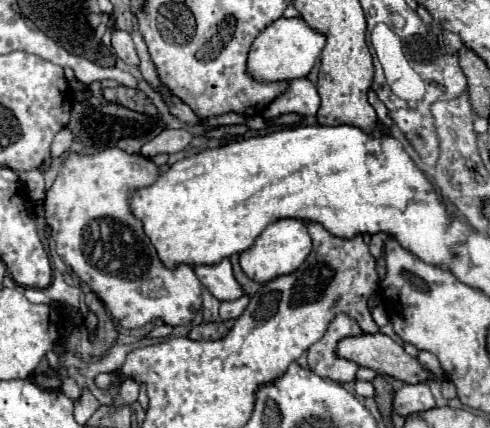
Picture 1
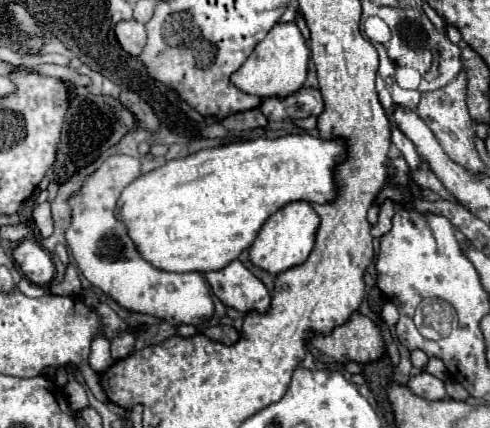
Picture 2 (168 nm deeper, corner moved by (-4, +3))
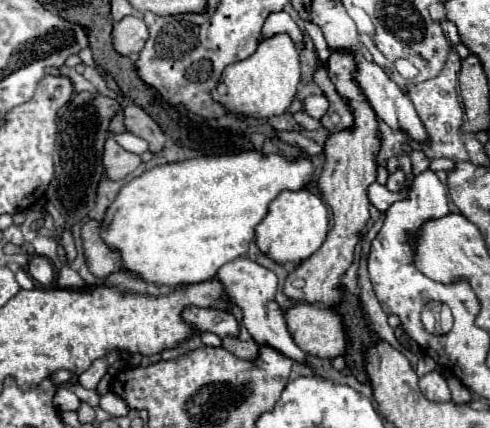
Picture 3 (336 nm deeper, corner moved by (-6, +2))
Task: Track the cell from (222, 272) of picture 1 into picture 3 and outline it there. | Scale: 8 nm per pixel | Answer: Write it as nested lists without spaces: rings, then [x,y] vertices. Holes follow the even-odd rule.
[[[236,258],[228,264],[224,264],[216,278],[224,284],[224,290],[228,294],[228,298],[232,300],[232,304],[240,306],[244,312],[244,320],[242,324],[246,326],[246,330],[250,332],[250,336],[260,344],[260,346],[270,346],[274,350],[278,350],[282,356],[300,362],[304,366],[312,366],[306,360],[306,354],[294,344],[290,332],[286,330],[286,320],[284,320],[284,310],[278,306],[278,302],[274,300],[276,294],[276,274],[270,272],[268,268],[260,266],[258,262],[250,260],[250,258]]]

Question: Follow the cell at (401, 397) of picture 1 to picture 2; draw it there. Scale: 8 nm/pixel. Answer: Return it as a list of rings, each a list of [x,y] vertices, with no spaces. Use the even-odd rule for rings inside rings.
[[[422,371],[420,375],[416,377],[410,377],[408,381],[408,389],[418,395],[418,397],[424,397],[428,401],[438,401],[438,399],[444,399],[446,397],[446,389],[444,389],[444,383],[440,379],[436,379],[434,375]]]

